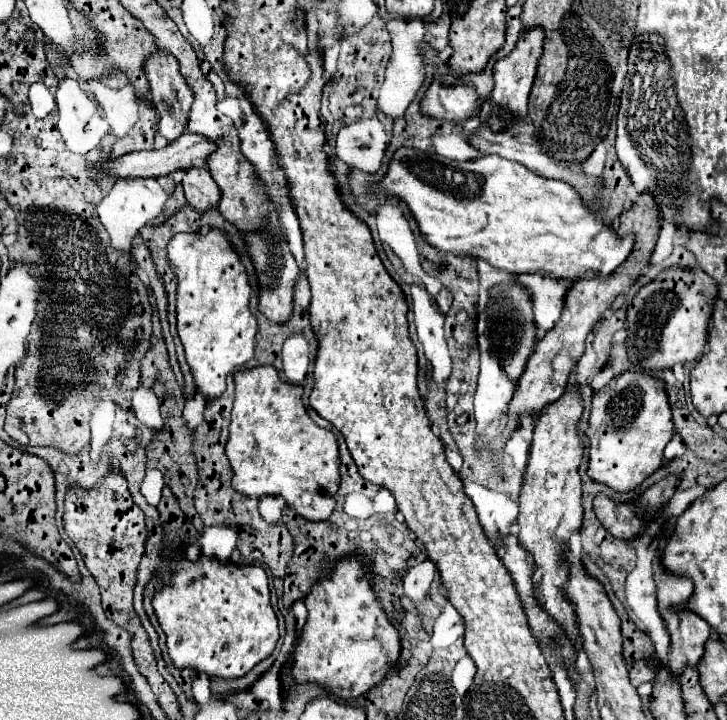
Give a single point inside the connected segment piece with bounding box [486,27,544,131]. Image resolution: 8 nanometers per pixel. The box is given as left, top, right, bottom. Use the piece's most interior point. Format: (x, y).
(514, 75)

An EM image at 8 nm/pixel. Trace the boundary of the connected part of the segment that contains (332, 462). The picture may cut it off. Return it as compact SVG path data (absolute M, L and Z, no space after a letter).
M262 365L256 369L244 369L234 373L236 399L232 407L232 423L230 423L230 439L226 443L226 455L234 469L232 489L240 491L246 497L268 497L280 495L286 499L288 507L298 515L310 521L324 521L334 509L334 495L340 485L340 457L338 443L332 431L318 427L310 417L302 403L302 387L284 383L276 369L270 365Z

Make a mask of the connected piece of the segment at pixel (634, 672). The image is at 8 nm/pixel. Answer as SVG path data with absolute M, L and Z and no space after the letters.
M636 661L630 665L630 679L632 679L632 685L638 687L646 681L652 681L654 679L654 671L650 671L650 667L646 665L646 661Z

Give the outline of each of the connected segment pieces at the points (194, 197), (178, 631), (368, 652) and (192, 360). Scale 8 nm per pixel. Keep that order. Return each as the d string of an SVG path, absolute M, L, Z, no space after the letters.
M188 169L182 179L182 187L186 193L186 201L200 213L212 211L220 201L220 187L216 187L214 179L206 169Z
M172 553L170 559L170 581L168 585L164 585L160 591L154 593L154 611L158 615L158 623L166 633L166 645L168 645L168 655L174 661L176 667L184 669L184 667L192 667L196 671L202 671L210 677L224 677L224 679L236 679L236 677L244 677L254 665L258 665L260 661L264 661L266 657L272 655L276 643L278 643L278 621L274 615L274 609L270 605L270 589L268 589L268 577L264 575L264 569L260 565L236 565L232 561L228 563L220 563L218 559L210 559L206 555L198 555L196 561L190 561L186 557L186 553Z
M348 555L348 559L340 559L334 565L332 575L320 579L312 587L312 591L304 599L304 605L308 609L308 617L306 617L306 625L300 635L298 647L294 651L294 667L292 667L292 677L296 679L296 683L314 681L336 697L354 699L370 691L374 685L378 685L398 661L400 651L402 651L400 633L388 621L384 607L378 603L372 591L372 585L366 579L364 563L360 557Z
M220 229L208 235L178 233L168 243L168 263L178 277L176 319L196 391L210 403L224 393L226 375L254 357L258 323L250 313L250 283L244 265Z

